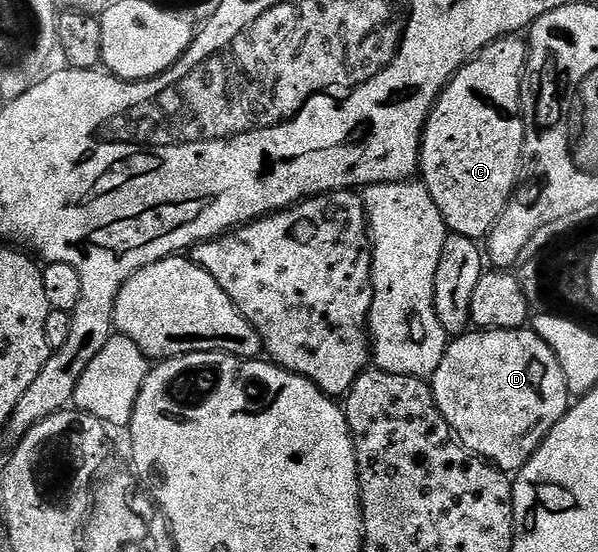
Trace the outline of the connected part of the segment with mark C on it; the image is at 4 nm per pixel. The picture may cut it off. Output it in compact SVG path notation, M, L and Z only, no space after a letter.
M510 36L495 40L483 48L445 86L421 134L419 178L425 183L435 208L452 233L474 240L488 239L493 225L507 208L523 174L525 119L521 113L521 84L525 76L527 42L524 37Z

